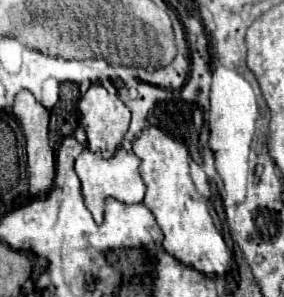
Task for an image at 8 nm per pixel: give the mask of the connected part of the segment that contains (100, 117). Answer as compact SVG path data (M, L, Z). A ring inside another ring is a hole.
M100 84L88 88L80 98L78 108L80 124L86 130L88 150L112 156L128 130L130 110L116 94L110 94Z

